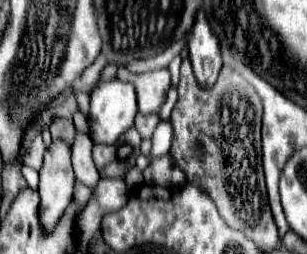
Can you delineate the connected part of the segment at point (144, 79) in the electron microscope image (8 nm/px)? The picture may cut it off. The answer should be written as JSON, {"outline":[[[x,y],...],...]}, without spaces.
{"outline":[[[118,67],[120,81],[130,81],[136,87],[138,95],[138,111],[140,113],[156,113],[166,99],[170,89],[170,71],[158,69],[148,73],[128,73],[126,67]]]}

